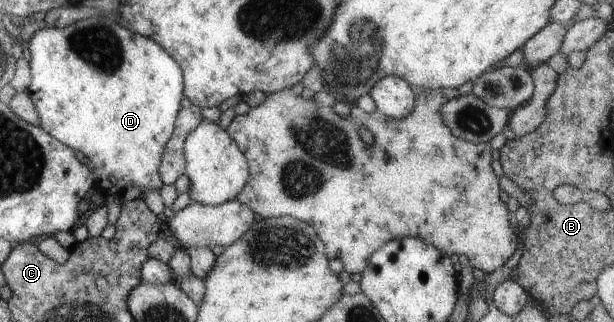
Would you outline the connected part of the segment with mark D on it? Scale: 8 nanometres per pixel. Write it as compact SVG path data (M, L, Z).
M97 16L88 17L68 28L44 27L37 30L33 35L29 36L31 83L28 85L27 93L32 100L36 112L39 114L39 126L48 134L51 134L57 141L63 145L69 146L76 152L82 152L82 156L90 162L91 176L93 186L109 201L113 198L121 197L122 192L130 186L136 186L145 193L147 190L159 190L163 185L159 166L163 157L163 152L169 138L173 135L176 117L181 109L180 102L183 96L183 74L180 65L172 58L160 44L152 42L150 38L144 38L140 34L132 34L130 30L106 20L106 18L98 18Z

